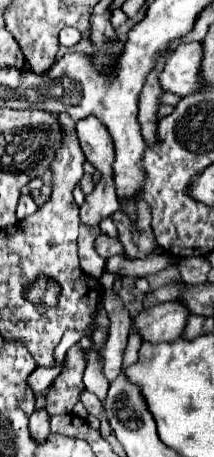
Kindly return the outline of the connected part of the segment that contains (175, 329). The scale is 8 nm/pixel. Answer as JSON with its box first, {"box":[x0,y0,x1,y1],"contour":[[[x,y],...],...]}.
{"box":[134,300,190,342],"contour":[[[170,300],[142,310],[136,316],[134,326],[140,330],[142,340],[172,342],[182,336],[190,310],[180,300]]]}

